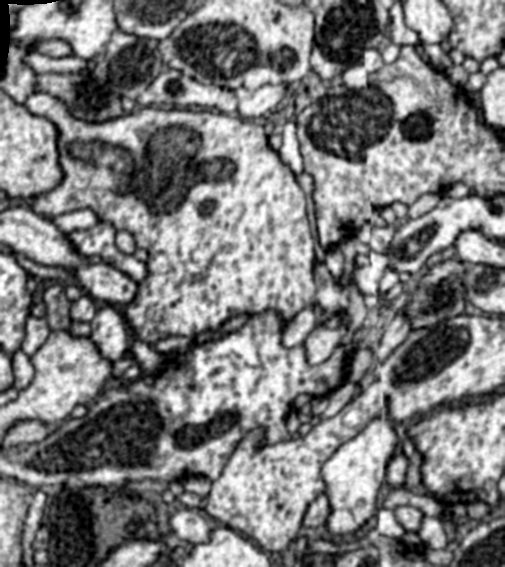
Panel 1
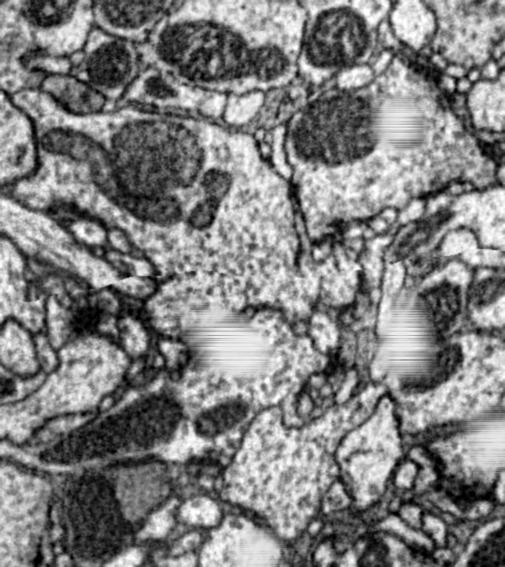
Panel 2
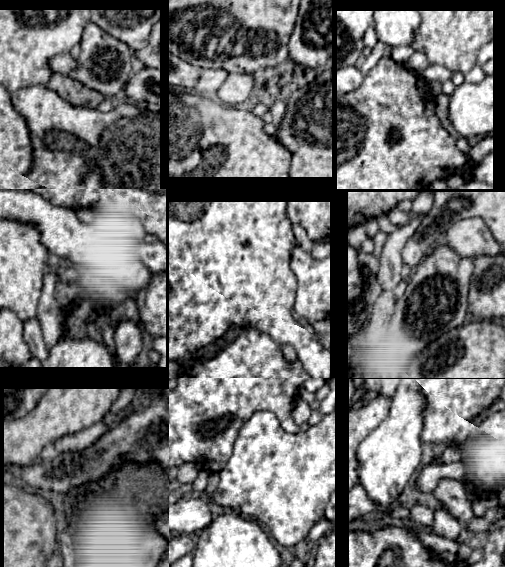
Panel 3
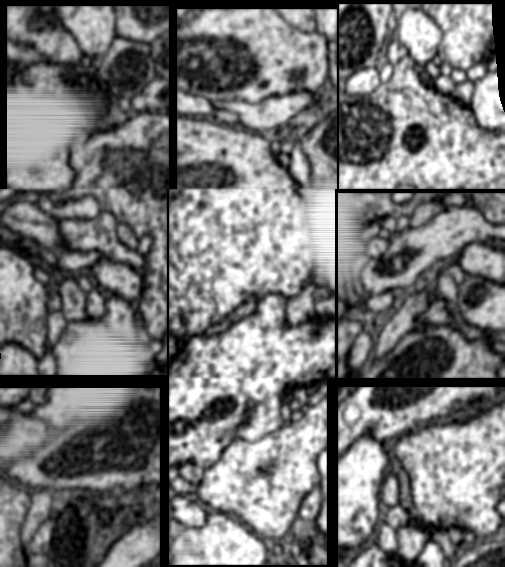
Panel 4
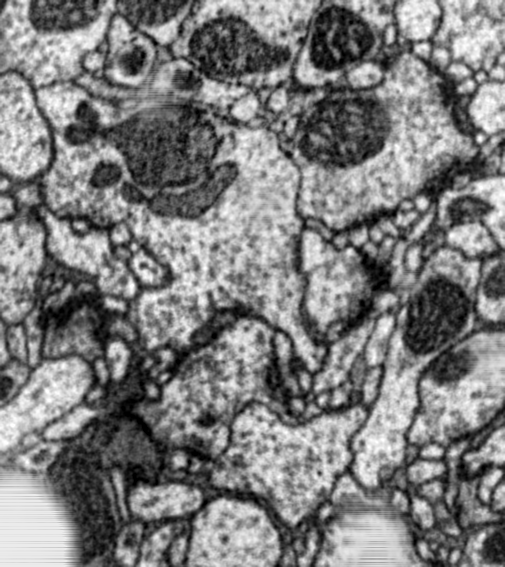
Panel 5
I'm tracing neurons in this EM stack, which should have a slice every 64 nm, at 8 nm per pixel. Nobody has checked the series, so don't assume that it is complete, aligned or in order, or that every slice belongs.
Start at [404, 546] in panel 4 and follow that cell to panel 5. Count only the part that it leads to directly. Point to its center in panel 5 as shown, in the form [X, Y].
[400, 501]

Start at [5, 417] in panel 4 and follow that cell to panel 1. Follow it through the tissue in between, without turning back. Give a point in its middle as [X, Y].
[27, 432]

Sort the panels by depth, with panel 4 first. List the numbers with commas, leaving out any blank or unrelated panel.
4, 1, 2, 3, 5

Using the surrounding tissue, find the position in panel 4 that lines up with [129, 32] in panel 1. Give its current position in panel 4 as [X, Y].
[126, 35]

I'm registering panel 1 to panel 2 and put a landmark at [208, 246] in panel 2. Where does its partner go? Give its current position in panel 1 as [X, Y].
[211, 238]

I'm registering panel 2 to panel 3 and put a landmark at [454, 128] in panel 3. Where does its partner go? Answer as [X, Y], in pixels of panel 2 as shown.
[470, 126]

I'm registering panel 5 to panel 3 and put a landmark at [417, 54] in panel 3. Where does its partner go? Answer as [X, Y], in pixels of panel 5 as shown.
[439, 51]

